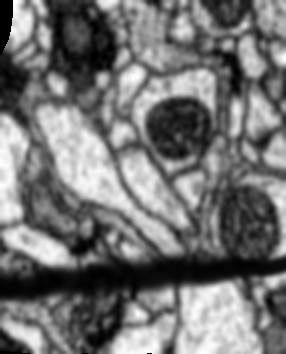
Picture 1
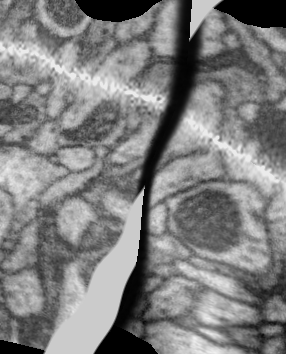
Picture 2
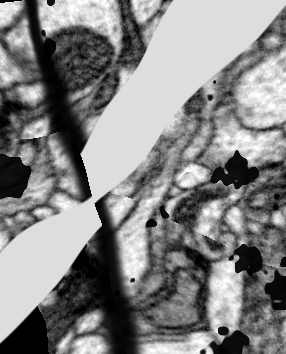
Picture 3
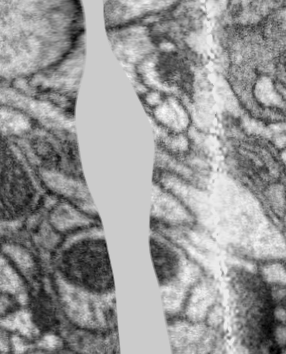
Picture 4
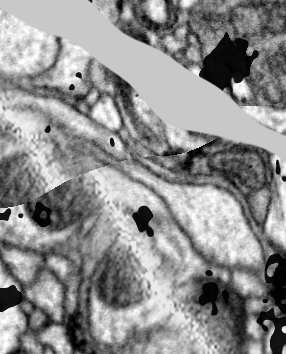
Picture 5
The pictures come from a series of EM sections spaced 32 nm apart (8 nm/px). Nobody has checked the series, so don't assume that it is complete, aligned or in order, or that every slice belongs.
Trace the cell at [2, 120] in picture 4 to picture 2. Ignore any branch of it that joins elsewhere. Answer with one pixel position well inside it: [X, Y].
[76, 211]

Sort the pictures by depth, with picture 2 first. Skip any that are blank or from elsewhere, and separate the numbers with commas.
2, 3, 1, 5, 4

